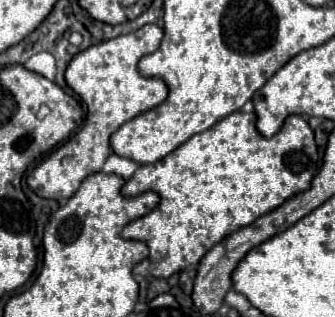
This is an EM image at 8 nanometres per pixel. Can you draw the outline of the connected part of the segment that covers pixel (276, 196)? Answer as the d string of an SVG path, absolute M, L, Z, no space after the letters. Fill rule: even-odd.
M233 112L209 130L191 136L185 144L167 154L163 160L155 164L143 164L137 168L137 172L125 182L121 192L141 194L153 190L161 196L161 202L153 212L129 222L123 228L123 238L139 242L145 240L145 244L149 246L151 274L159 278L169 278L171 274L181 272L187 266L199 264L205 252L213 248L217 242L221 242L225 236L253 224L259 216L279 208L297 192L305 192L311 186L311 180L317 174L317 170L319 158L315 136L307 120L303 120L303 116L289 116L283 128L273 138L263 138L255 128L255 114Z

